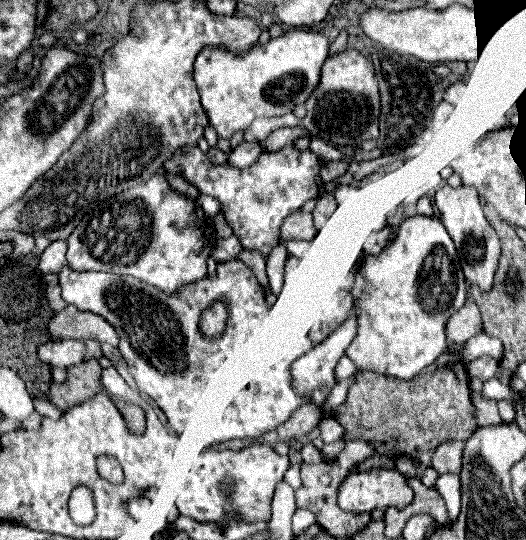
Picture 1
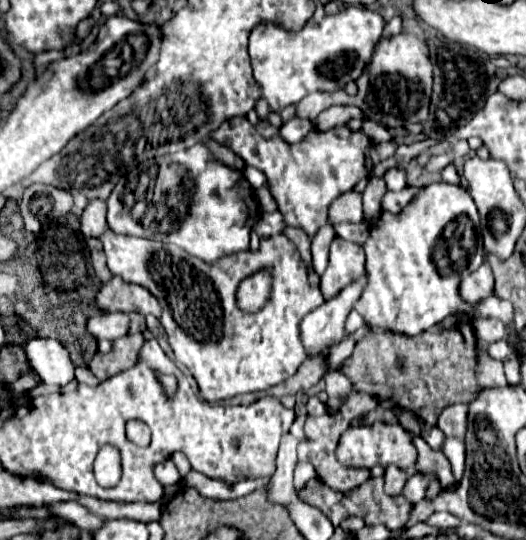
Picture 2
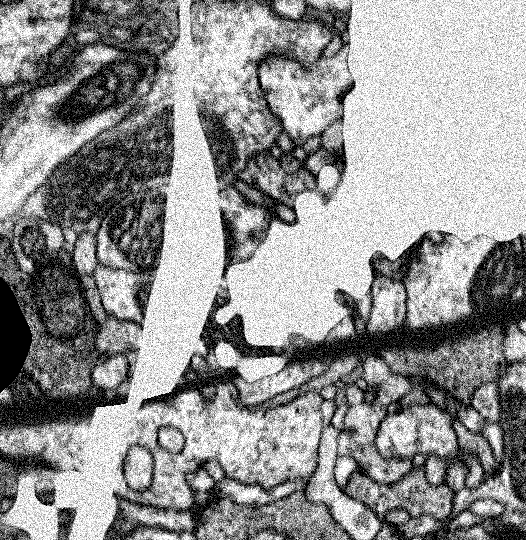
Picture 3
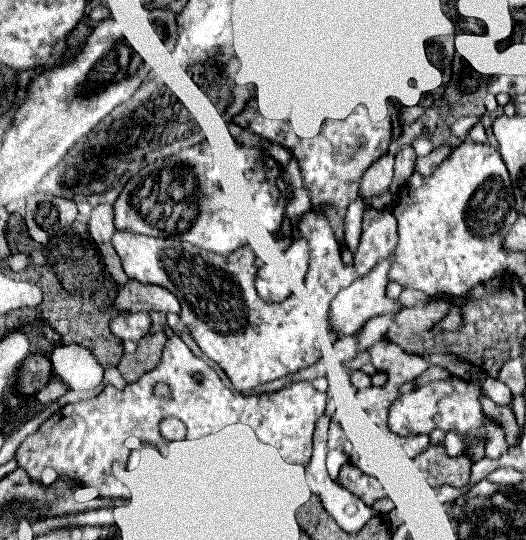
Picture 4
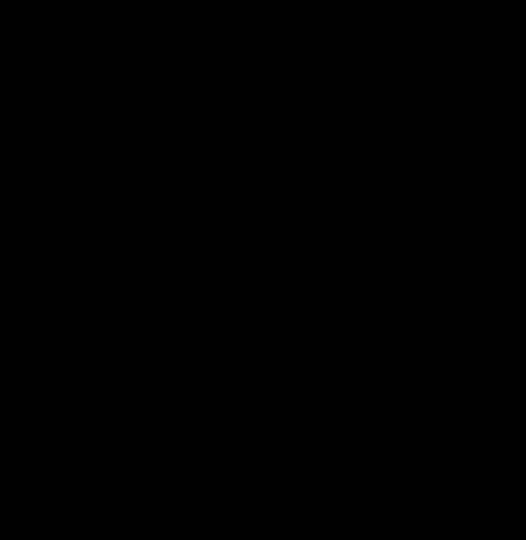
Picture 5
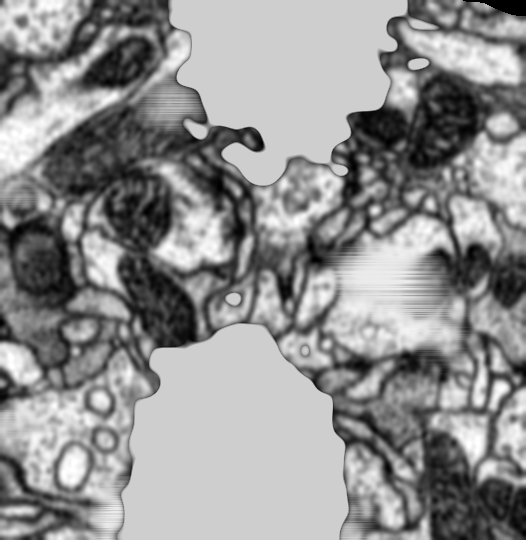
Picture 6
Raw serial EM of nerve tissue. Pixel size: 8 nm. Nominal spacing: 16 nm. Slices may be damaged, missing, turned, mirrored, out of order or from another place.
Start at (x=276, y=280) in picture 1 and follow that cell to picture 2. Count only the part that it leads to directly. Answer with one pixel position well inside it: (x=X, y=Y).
(x=321, y=242)

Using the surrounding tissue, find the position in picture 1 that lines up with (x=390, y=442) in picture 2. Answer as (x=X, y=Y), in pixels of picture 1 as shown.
(x=388, y=485)

